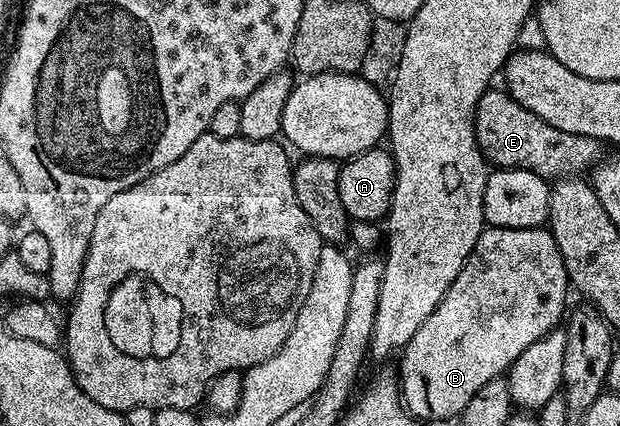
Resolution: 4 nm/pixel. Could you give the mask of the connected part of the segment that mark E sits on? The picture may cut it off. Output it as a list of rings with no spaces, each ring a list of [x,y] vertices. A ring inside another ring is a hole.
[[[487,89],[482,94],[474,114],[476,141],[478,142],[478,148],[482,150],[482,156],[485,157],[487,164],[493,165],[498,169],[504,167],[524,169],[525,171],[536,173],[541,179],[557,181],[581,176],[583,173],[589,172],[603,158],[604,152],[602,151],[604,151],[604,147],[598,140],[587,135],[564,133],[564,129],[556,129],[556,125],[548,125],[548,121],[536,117],[536,113],[524,109],[524,105],[517,103],[505,90],[494,90]]]

